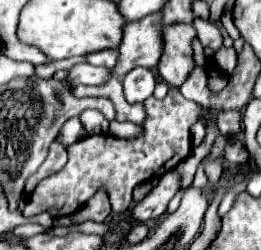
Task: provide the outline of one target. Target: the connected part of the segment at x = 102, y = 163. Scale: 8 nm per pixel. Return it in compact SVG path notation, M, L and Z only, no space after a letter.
M170 88L166 98L164 100L156 100L154 96L146 98L144 100L144 108L146 108L146 120L144 120L144 132L138 134L136 138L130 138L130 140L124 140L124 138L112 138L110 134L100 134L100 136L86 136L82 138L80 142L72 144L66 148L68 152L68 162L66 166L44 178L36 188L34 192L30 194L30 200L26 204L26 208L22 210L22 214L26 218L34 216L34 214L40 214L40 212L48 212L52 214L54 218L62 218L62 216L70 216L74 214L80 206L84 206L84 202L88 198L92 198L92 194L96 194L96 190L100 186L106 186L108 194L110 194L110 203L113 212L126 212L130 208L130 202L132 202L132 190L134 186L154 178L154 176L162 176L166 172L170 172L178 162L182 162L186 156L188 156L188 150L190 150L190 126L196 122L196 120L214 120L220 134L222 136L238 136L242 132L242 114L240 110L220 110L216 114L212 114L210 110L204 110L200 104L196 102L188 102L182 94L180 94L180 88Z

